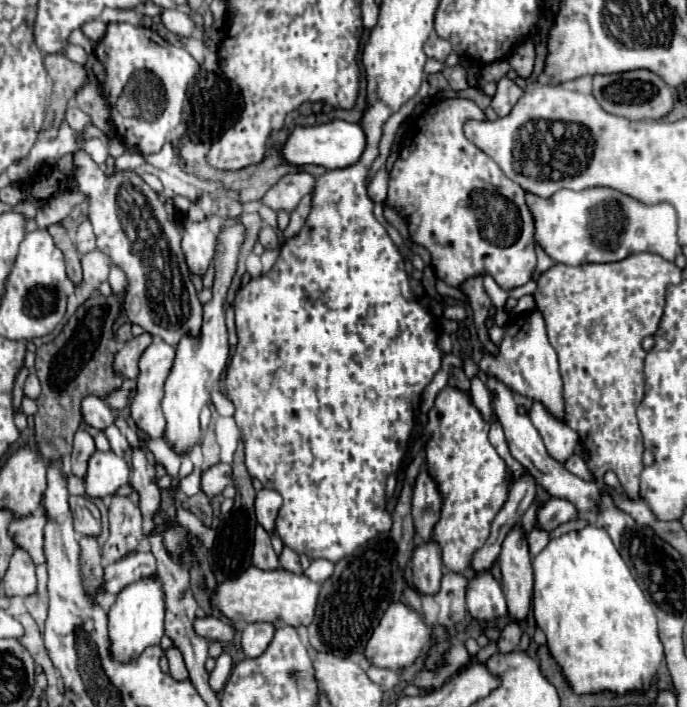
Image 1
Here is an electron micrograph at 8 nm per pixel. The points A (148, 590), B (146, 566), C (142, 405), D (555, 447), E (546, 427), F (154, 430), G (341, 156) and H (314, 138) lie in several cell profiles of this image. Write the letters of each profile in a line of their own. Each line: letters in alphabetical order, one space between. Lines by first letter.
A
B
C F
D E
G H

